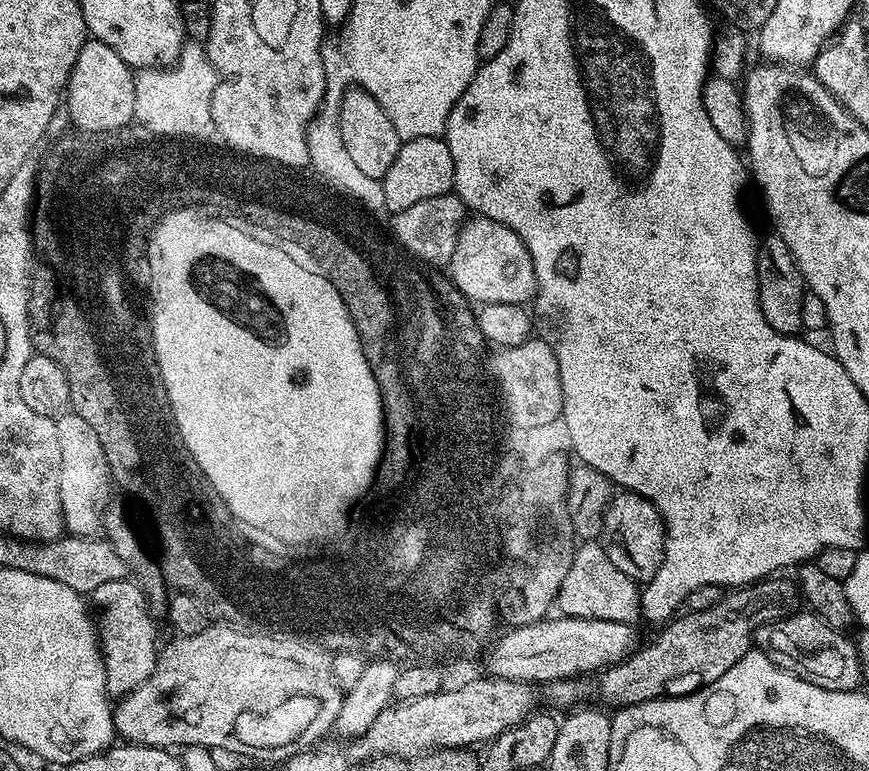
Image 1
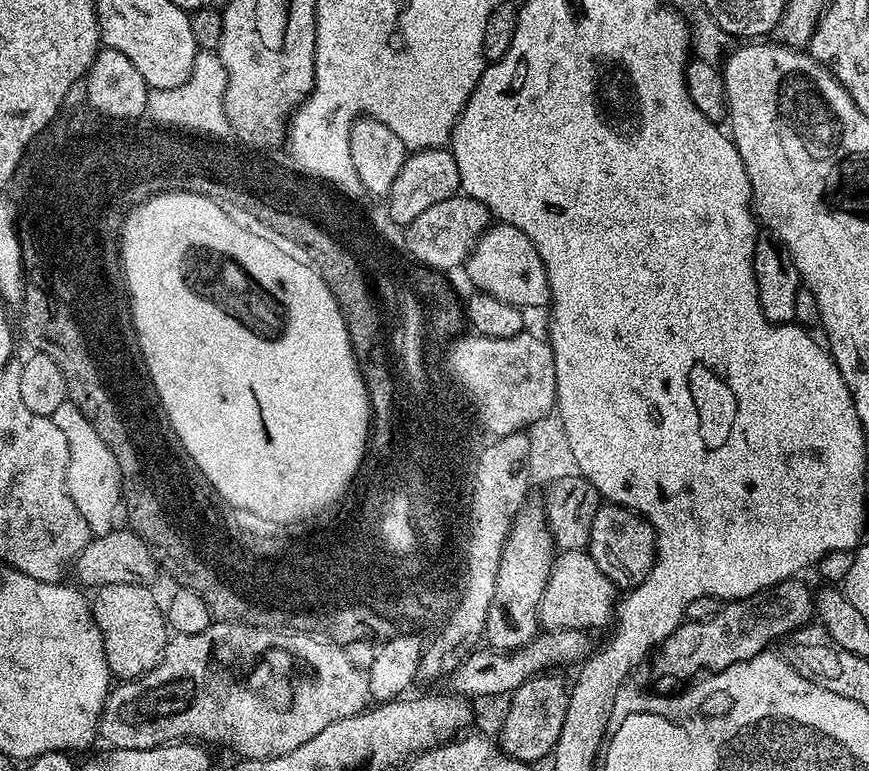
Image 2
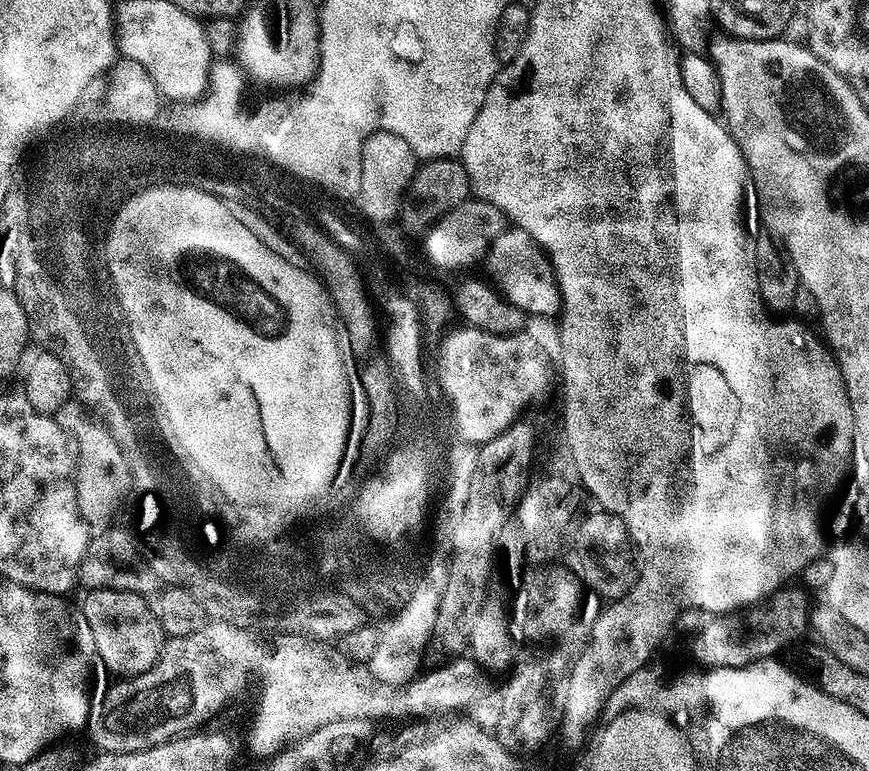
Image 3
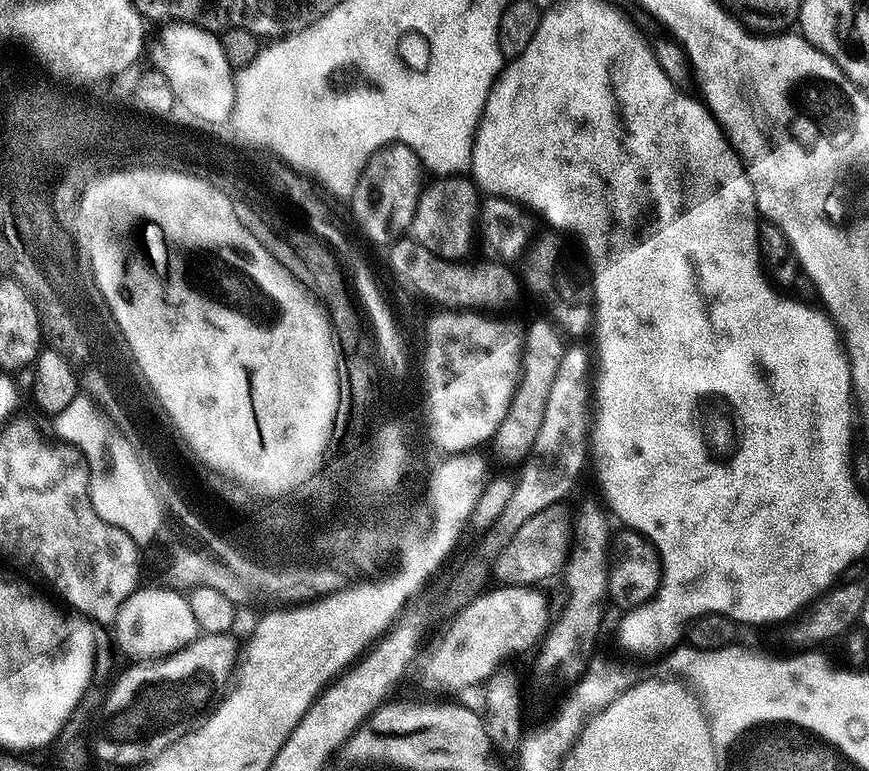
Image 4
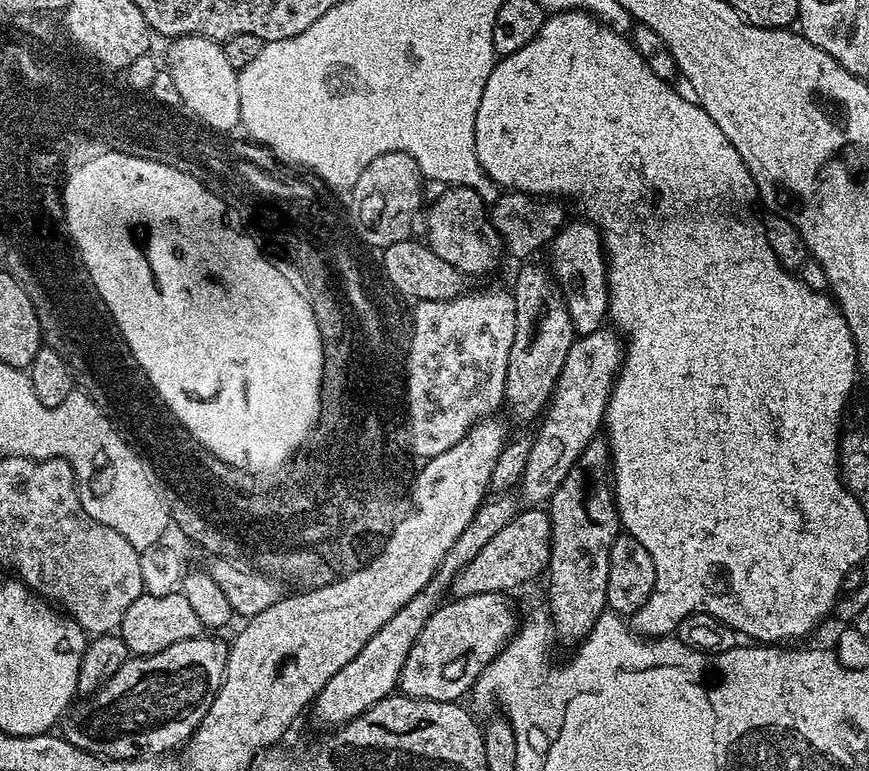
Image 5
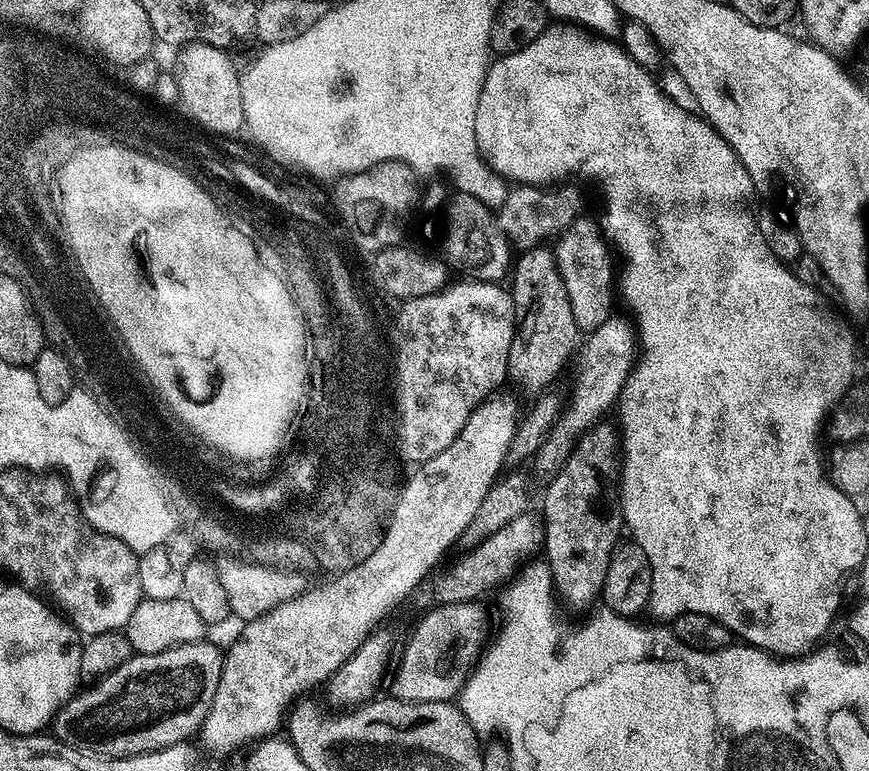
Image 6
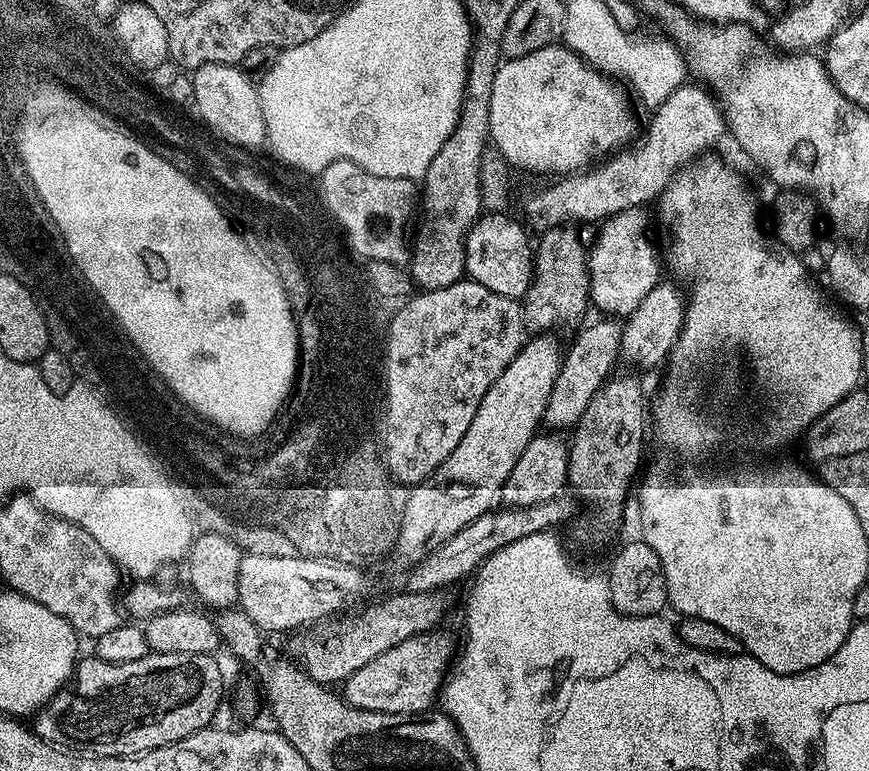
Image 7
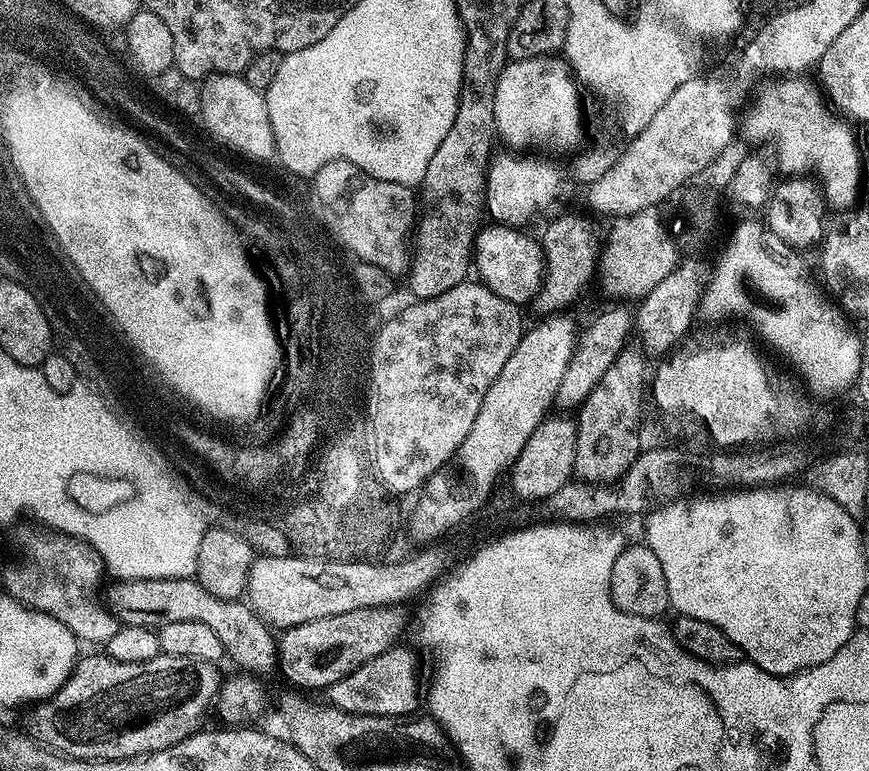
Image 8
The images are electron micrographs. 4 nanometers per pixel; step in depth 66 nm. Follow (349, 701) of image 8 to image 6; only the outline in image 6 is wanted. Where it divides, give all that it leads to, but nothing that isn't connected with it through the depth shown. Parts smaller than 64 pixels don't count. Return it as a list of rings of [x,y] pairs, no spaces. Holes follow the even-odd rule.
[[[441,604],[422,617],[400,656],[391,695],[412,704],[455,701],[482,655],[484,612],[480,604]]]

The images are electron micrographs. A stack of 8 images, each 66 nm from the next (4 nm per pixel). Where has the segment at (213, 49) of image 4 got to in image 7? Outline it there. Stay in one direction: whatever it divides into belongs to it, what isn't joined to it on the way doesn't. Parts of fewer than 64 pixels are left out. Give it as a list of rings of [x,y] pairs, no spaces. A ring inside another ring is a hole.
[[[204,64],[195,69],[190,76],[194,108],[197,108],[199,118],[207,118],[212,127],[224,132],[224,136],[230,136],[231,141],[256,144],[256,140],[264,136],[264,125],[260,124],[260,108],[256,108],[260,96],[257,85],[253,82],[251,84],[240,70],[230,64]]]

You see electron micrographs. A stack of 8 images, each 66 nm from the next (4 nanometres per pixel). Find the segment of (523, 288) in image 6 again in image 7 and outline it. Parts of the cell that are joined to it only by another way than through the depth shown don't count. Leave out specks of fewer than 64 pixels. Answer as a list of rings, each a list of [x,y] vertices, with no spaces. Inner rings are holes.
[[[561,226],[547,228],[539,233],[540,245],[534,248],[535,269],[532,273],[532,283],[522,299],[522,311],[529,329],[544,334],[549,330],[556,330],[559,324],[572,324],[584,311],[589,311],[590,301],[588,298],[588,254],[589,249],[584,248],[584,240],[575,232],[575,227]]]

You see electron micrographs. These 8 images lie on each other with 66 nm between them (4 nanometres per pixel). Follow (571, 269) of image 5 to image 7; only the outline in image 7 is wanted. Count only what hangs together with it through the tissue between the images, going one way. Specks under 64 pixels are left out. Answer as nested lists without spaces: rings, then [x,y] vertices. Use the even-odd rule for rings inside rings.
[[[631,208],[630,210],[622,210],[618,214],[608,217],[599,225],[600,233],[596,236],[596,245],[591,245],[588,254],[588,298],[593,309],[597,308],[600,314],[607,314],[612,318],[627,318],[634,309],[642,302],[642,298],[646,298],[646,294],[650,294],[650,290],[654,290],[656,285],[661,283],[660,264],[662,268],[662,260],[656,257],[656,248],[652,245],[652,240],[648,237],[648,216],[644,208]]]

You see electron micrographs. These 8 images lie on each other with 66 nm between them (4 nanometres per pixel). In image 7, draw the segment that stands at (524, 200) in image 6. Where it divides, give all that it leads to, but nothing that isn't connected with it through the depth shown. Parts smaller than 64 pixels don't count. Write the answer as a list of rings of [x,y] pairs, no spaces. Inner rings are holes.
[[[688,82],[679,88],[675,88],[670,94],[670,98],[666,98],[651,113],[653,114],[652,121],[649,122],[644,137],[642,137],[642,132],[639,139],[630,147],[611,158],[605,159],[608,161],[601,168],[593,167],[591,169],[593,172],[589,176],[580,176],[584,174],[565,175],[563,178],[557,179],[560,180],[557,184],[552,184],[549,188],[542,189],[537,196],[530,197],[528,205],[524,208],[524,216],[528,219],[528,222],[526,221],[527,227],[529,229],[536,228],[537,233],[542,233],[547,228],[558,228],[567,225],[569,222],[576,222],[572,220],[603,222],[622,210],[644,208],[648,206],[651,200],[653,203],[681,168],[700,158],[695,158],[695,156],[702,155],[707,148],[714,147],[723,136],[726,136],[724,114],[715,95],[707,87],[697,86],[695,83],[692,83],[692,85],[691,83]]]

